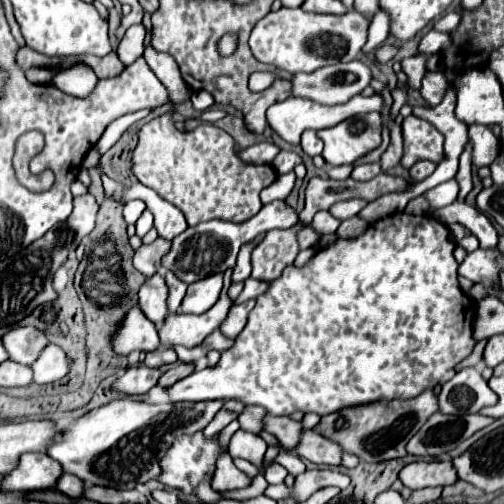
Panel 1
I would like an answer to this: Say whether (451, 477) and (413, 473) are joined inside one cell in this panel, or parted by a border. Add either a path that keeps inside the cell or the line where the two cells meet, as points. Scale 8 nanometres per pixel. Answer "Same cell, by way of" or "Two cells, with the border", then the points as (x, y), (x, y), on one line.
Same cell, by way of (432, 468)

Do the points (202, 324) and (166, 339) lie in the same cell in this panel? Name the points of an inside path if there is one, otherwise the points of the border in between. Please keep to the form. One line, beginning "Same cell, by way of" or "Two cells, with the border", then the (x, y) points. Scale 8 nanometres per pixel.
Same cell, by way of (184, 336)

